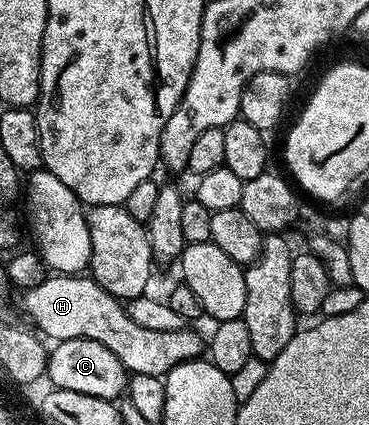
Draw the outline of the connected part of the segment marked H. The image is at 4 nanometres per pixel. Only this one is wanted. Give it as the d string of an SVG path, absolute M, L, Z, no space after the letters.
M54 273L40 285L24 292L21 298L23 309L30 314L29 322L47 340L100 341L100 345L108 345L108 349L112 349L112 353L120 357L127 372L135 375L148 373L165 377L173 367L189 359L199 358L204 351L203 336L201 339L191 329L182 328L164 333L157 329L144 329L144 325L136 325L120 300L105 291L92 277Z

